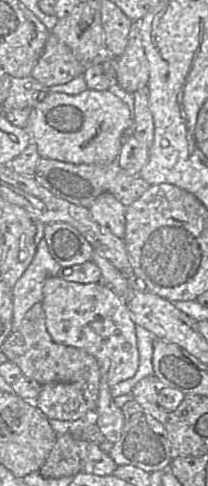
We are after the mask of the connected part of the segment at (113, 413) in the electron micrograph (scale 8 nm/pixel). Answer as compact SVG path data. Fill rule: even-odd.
M55 276L44 284L42 306L46 329L56 343L86 351L98 361L101 378L99 398L94 410L95 423L105 441L111 444L118 442L124 426L120 407L131 398L114 398L111 389L132 378L139 366L136 324L127 305L105 283L81 284Z

